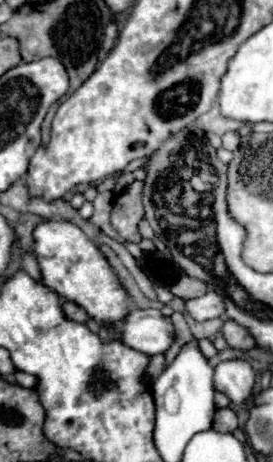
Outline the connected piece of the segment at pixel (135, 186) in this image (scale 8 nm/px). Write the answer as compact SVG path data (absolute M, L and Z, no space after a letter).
M132 182L130 190L124 194L118 194L114 198L114 208L112 208L112 226L114 230L130 242L140 242L138 234L138 222L144 218L144 208L142 208L142 182Z

